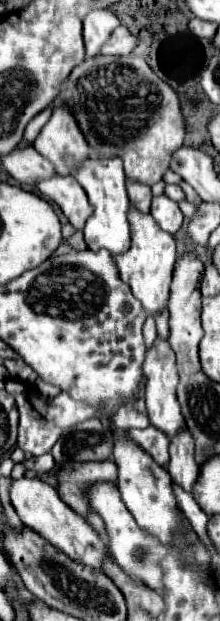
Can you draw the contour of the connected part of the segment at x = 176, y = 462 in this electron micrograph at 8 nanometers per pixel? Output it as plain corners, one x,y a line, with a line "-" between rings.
186,430
170,442
170,464
168,472
184,492
192,494
192,486
198,480
198,466
194,466
194,442
190,442
190,434

